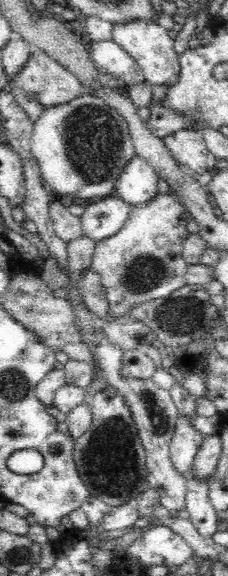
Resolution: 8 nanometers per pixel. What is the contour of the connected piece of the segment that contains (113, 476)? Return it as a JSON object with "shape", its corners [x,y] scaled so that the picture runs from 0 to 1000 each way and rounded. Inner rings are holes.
{"shape":[[[461,670],[395,689],[404,734],[325,771],[316,793],[333,814],[399,859],[452,872],[522,878],[588,872],[627,856],[627,837],[649,830],[640,781],[605,755],[575,714],[548,693],[487,670]]]}

